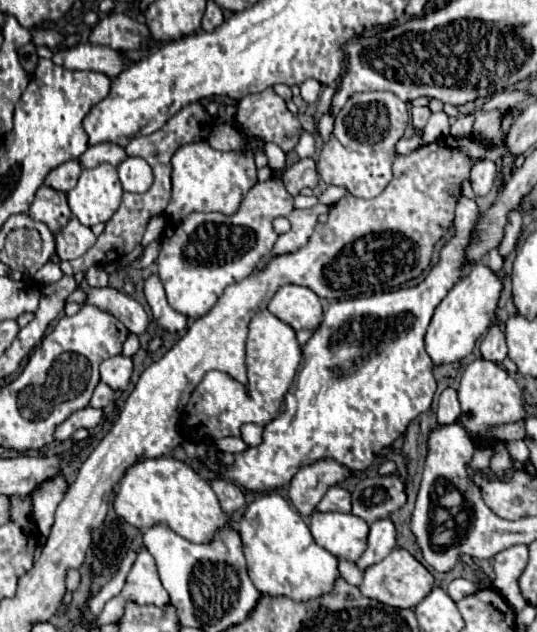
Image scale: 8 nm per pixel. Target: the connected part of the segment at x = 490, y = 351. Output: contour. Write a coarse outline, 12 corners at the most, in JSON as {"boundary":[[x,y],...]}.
{"boundary":[[496,323],[484,335],[484,359],[502,363],[506,339]]}

